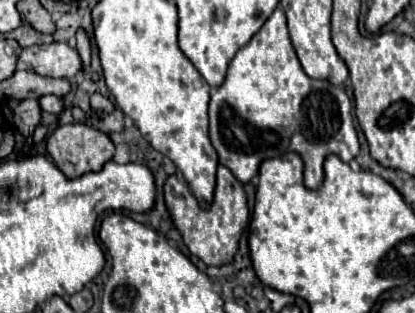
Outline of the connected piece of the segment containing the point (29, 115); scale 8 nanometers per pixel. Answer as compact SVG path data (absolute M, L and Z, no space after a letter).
M36 99L22 101L22 135L28 137L34 133L36 125L40 123L40 105Z

